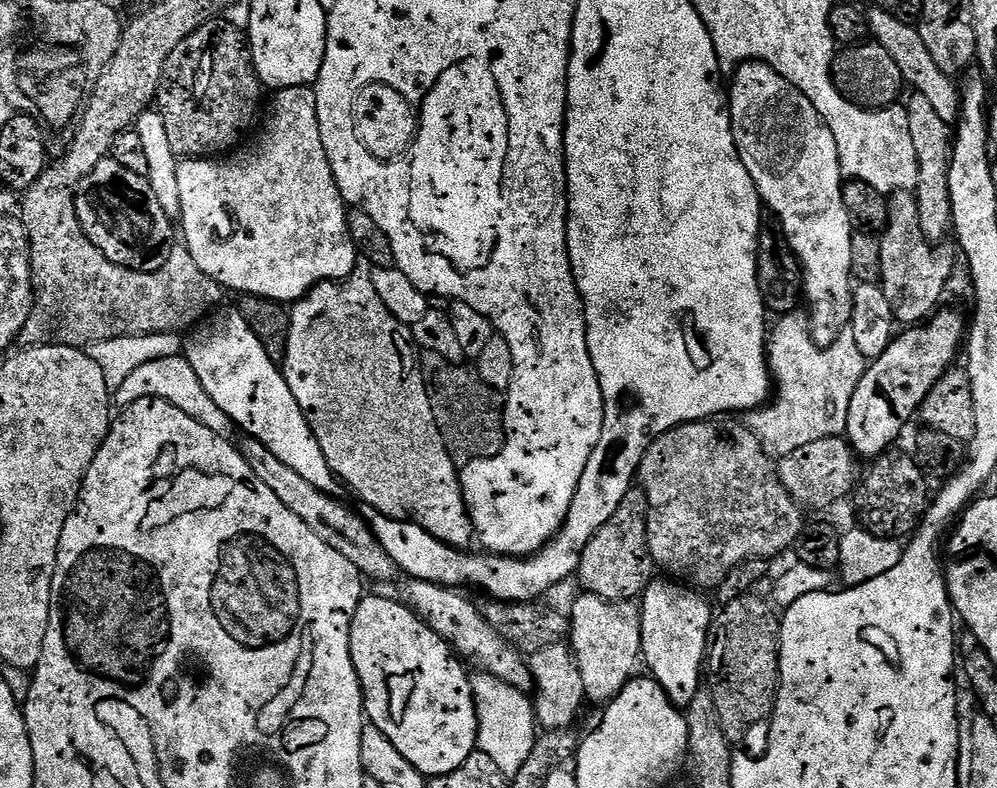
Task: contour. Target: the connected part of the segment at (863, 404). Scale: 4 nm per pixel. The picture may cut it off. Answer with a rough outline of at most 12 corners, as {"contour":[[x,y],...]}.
{"contour":[[937,311],[864,369],[846,439],[893,447],[957,363],[964,320]]}

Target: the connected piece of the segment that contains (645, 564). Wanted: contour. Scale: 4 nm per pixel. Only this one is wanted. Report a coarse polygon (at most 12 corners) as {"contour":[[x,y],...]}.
{"contour":[[634,486],[580,556],[578,581],[635,601],[654,579],[648,503]]}

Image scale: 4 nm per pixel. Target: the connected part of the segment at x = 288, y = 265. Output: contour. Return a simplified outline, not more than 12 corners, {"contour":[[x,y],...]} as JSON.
{"contour":[[315,91],[249,148],[179,161],[178,224],[225,289],[351,276]]}

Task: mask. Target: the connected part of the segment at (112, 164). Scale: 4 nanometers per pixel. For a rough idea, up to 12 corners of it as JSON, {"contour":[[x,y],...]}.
{"contour":[[109,158],[78,181],[78,222],[110,262],[166,266],[178,232],[147,176]]}

